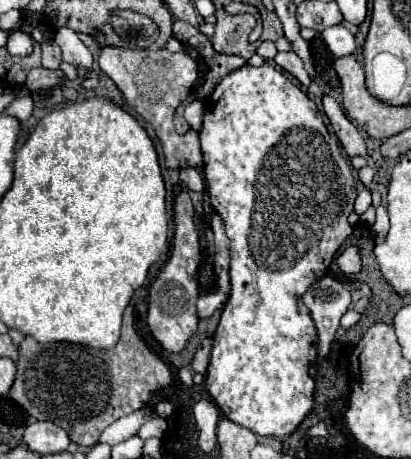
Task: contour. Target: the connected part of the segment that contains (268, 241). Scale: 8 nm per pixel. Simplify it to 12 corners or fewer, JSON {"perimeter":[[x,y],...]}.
{"perimeter":[[274,66],[206,102],[232,242],[206,388],[290,436],[314,408],[298,298],[352,234],[352,170]]}

